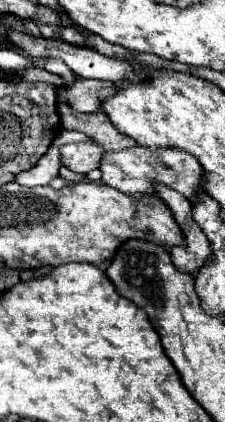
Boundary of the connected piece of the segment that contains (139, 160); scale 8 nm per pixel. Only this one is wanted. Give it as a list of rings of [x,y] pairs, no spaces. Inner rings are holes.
[[[133,146],[119,152],[105,152],[101,162],[103,182],[123,190],[125,194],[153,194],[153,182],[163,182],[165,186],[181,192],[185,198],[193,200],[199,188],[199,178],[203,176],[203,168],[199,168],[199,162],[195,156],[187,154],[185,150],[177,148],[161,148],[157,152],[151,152],[145,146]]]

